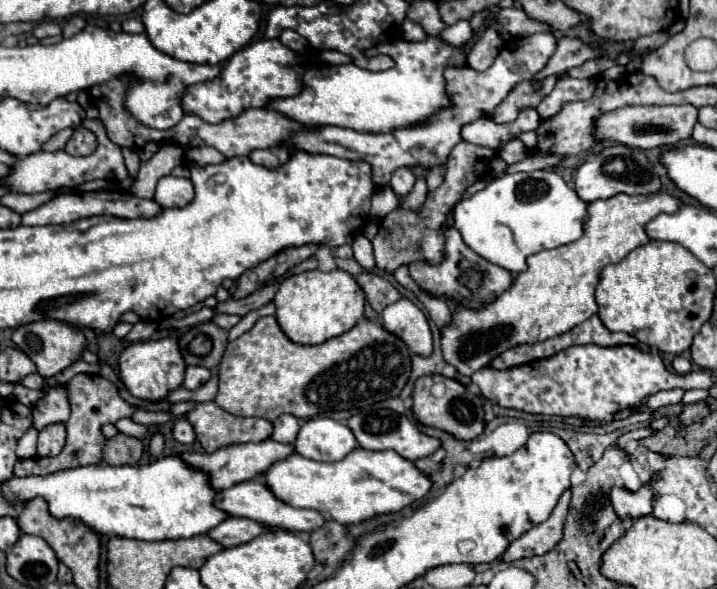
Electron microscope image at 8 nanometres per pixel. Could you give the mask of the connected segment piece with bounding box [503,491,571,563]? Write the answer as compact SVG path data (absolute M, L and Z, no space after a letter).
M565 491L561 495L557 507L549 515L549 519L545 523L539 523L531 531L523 533L519 539L515 539L515 543L511 543L507 547L507 551L503 553L503 561L511 563L521 557L543 555L543 553L551 551L555 547L555 543L559 543L559 539L563 537L563 519L567 517L569 501L571 501L571 493Z

